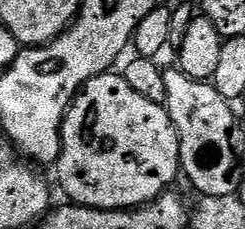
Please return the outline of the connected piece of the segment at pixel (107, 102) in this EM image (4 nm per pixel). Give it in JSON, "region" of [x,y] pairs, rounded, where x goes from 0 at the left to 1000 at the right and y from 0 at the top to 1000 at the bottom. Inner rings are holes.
{"region":[[[433,314],[351,358],[318,393],[310,428],[286,454],[278,489],[265,493],[265,515],[249,533],[249,677],[233,686],[229,742],[233,777],[249,790],[249,812],[265,825],[269,856],[282,860],[269,869],[286,886],[363,900],[376,917],[551,917],[563,900],[592,900],[600,886],[633,878],[653,847],[678,843],[702,817],[690,808],[718,786],[722,760],[731,777],[731,747],[739,742],[731,594],[714,576],[686,480],[661,450],[600,437],[600,419],[567,419],[567,402],[539,393],[535,367],[518,367],[518,349],[490,319]]]}

